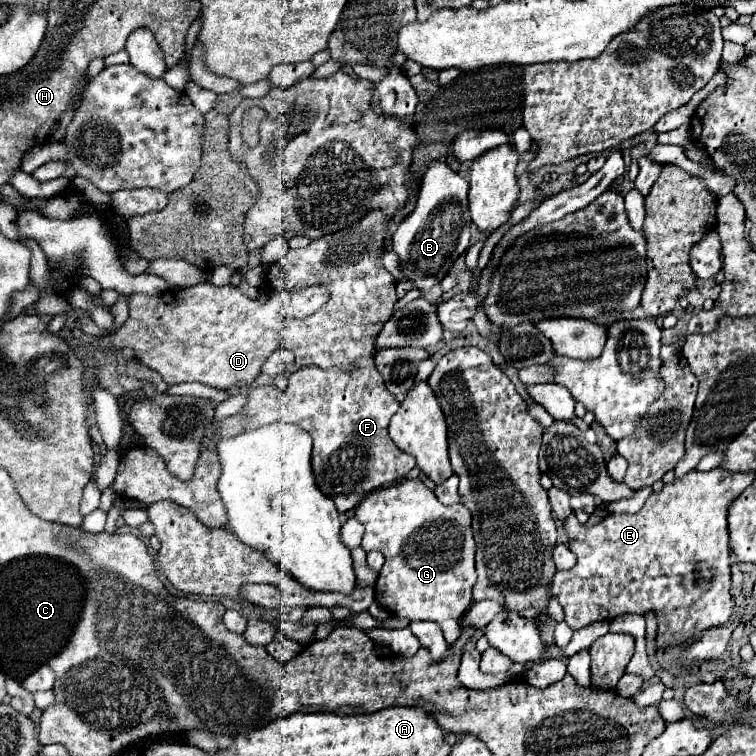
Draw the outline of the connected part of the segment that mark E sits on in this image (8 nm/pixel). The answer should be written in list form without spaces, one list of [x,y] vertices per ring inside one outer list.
[[[712,469],[708,473],[690,471],[682,479],[664,485],[662,491],[652,493],[634,515],[608,515],[592,527],[578,523],[576,515],[568,517],[564,521],[564,531],[568,535],[568,547],[578,557],[578,563],[568,571],[556,571],[552,595],[562,605],[570,629],[578,631],[596,621],[610,621],[624,611],[638,615],[654,613],[658,619],[656,649],[668,649],[696,639],[700,631],[728,623],[734,613],[734,601],[730,597],[728,505],[752,481],[752,473],[730,473],[726,469]]]

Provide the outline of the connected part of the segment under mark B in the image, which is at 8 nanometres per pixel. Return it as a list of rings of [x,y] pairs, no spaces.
[[[434,161],[418,193],[416,209],[400,223],[392,237],[392,251],[400,257],[402,269],[408,281],[396,283],[398,297],[402,299],[410,289],[428,291],[442,281],[454,261],[470,247],[470,211],[468,211],[468,187],[470,183],[452,171],[446,163]]]

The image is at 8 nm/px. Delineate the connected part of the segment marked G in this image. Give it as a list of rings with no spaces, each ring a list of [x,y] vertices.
[[[402,479],[392,487],[376,489],[362,499],[354,515],[364,527],[362,549],[380,551],[386,563],[376,583],[376,601],[396,617],[408,617],[410,621],[434,621],[442,627],[444,637],[452,643],[460,637],[460,619],[472,603],[472,587],[476,583],[474,567],[474,539],[472,517],[464,505],[442,505],[436,495],[420,479]]]

